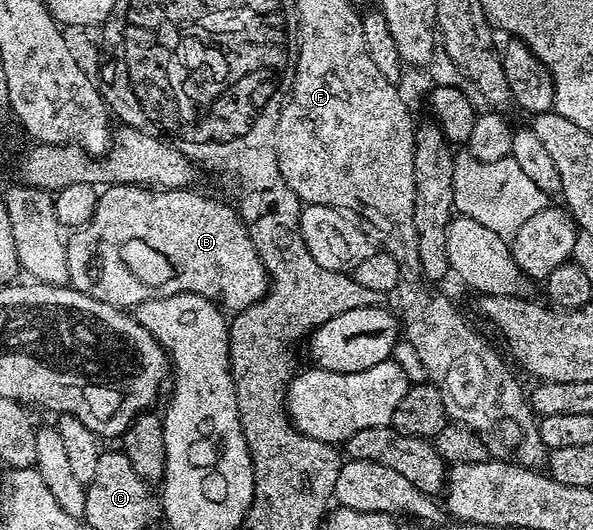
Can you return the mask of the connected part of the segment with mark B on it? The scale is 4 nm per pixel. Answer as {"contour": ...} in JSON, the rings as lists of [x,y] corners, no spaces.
{"contour":[[[109,184],[99,193],[96,201],[96,210],[90,222],[79,225],[71,233],[66,248],[66,266],[69,267],[68,284],[77,288],[82,294],[90,294],[107,304],[117,306],[123,305],[124,296],[128,296],[136,288],[136,280],[144,287],[148,288],[149,293],[156,296],[173,296],[179,292],[193,292],[202,298],[211,300],[213,304],[229,313],[235,314],[254,306],[264,295],[268,293],[270,277],[268,271],[264,268],[264,263],[260,261],[260,256],[254,250],[254,242],[250,238],[248,228],[240,218],[240,213],[235,207],[223,204],[220,200],[211,200],[208,196],[199,196],[193,190],[176,188],[172,191],[153,190],[151,187],[140,187],[137,184]]]}

